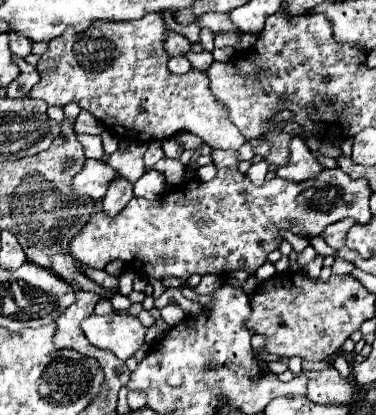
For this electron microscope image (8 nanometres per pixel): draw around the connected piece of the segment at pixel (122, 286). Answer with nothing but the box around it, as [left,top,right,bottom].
[119,270,135,296]

